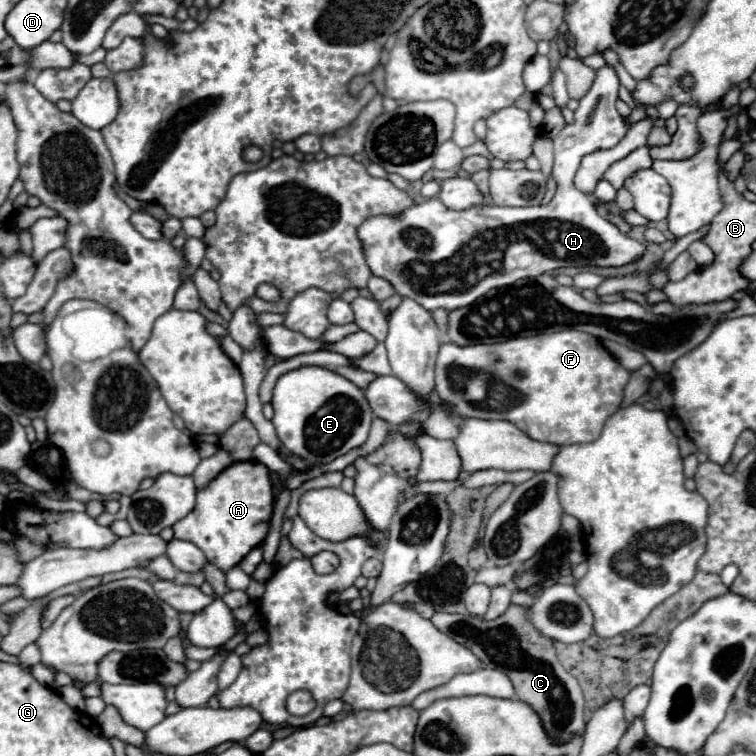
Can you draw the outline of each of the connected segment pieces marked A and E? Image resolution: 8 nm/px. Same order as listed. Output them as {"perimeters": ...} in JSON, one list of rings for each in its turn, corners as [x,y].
{"perimeters":[[[[257,460],[233,462],[215,476],[211,484],[197,490],[195,508],[183,520],[173,524],[175,538],[193,542],[219,570],[231,570],[249,554],[249,550],[259,546],[269,532],[275,502],[271,488],[267,466]]],[[[303,366],[283,374],[273,390],[273,426],[285,450],[307,464],[329,464],[337,456],[359,448],[373,422],[373,412],[361,388],[347,378],[319,366]]]]}

